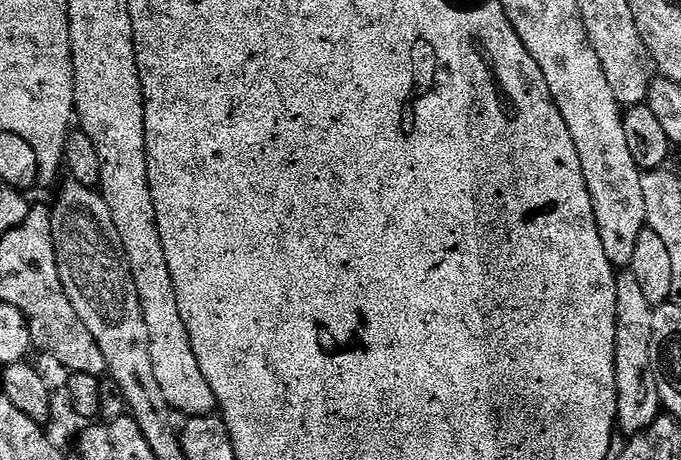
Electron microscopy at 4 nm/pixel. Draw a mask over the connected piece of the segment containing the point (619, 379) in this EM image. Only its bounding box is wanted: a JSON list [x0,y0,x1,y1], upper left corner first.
[615,270,662,438]

